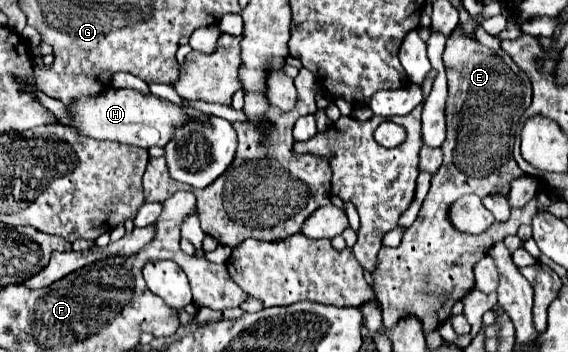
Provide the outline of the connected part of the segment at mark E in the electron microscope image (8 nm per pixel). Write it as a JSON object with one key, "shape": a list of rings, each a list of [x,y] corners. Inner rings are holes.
{"shape":[[[457,31],[447,39],[443,65],[449,85],[447,139],[441,145],[443,165],[431,179],[429,193],[413,227],[403,233],[399,247],[381,247],[377,269],[373,271],[375,295],[381,303],[385,327],[395,327],[401,317],[415,315],[425,331],[437,329],[451,313],[451,307],[475,287],[473,265],[483,259],[497,241],[515,235],[519,225],[531,225],[531,217],[539,209],[533,199],[521,209],[511,209],[509,221],[493,223],[481,235],[467,235],[453,229],[447,215],[455,199],[467,193],[479,197],[501,193],[507,197],[509,183],[521,175],[513,159],[513,143],[519,117],[531,105],[531,81],[507,53],[501,49],[491,51],[477,39]]]}

